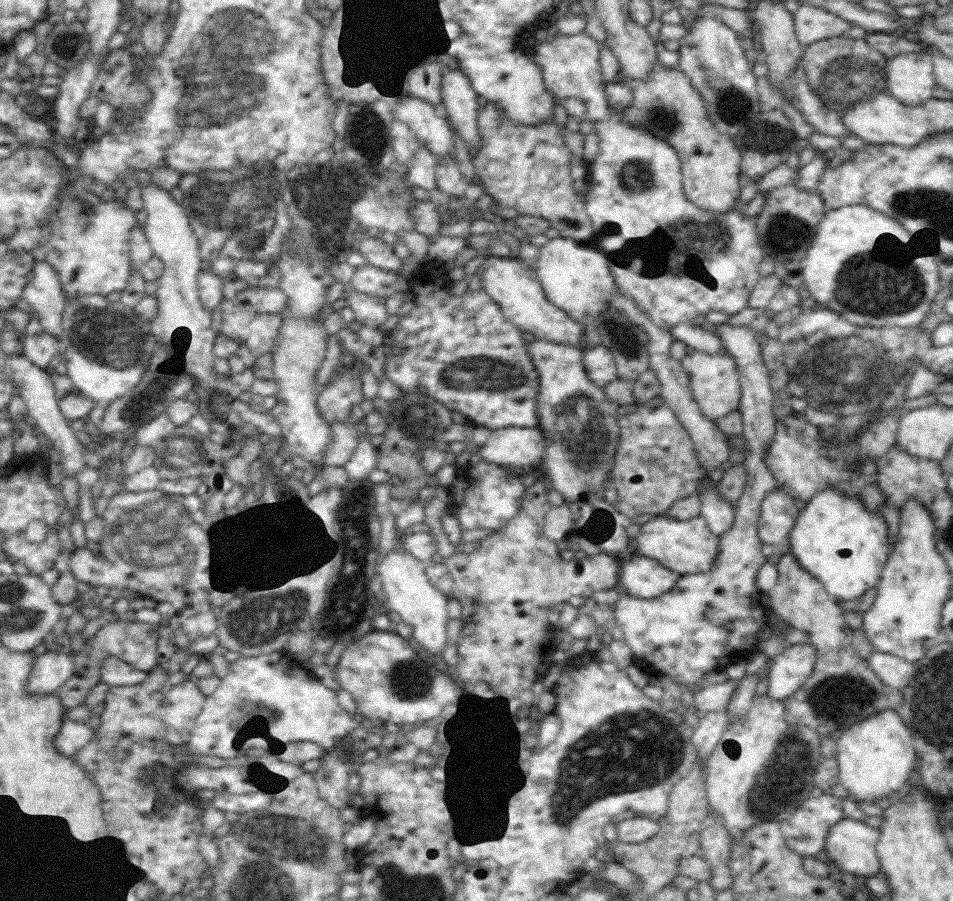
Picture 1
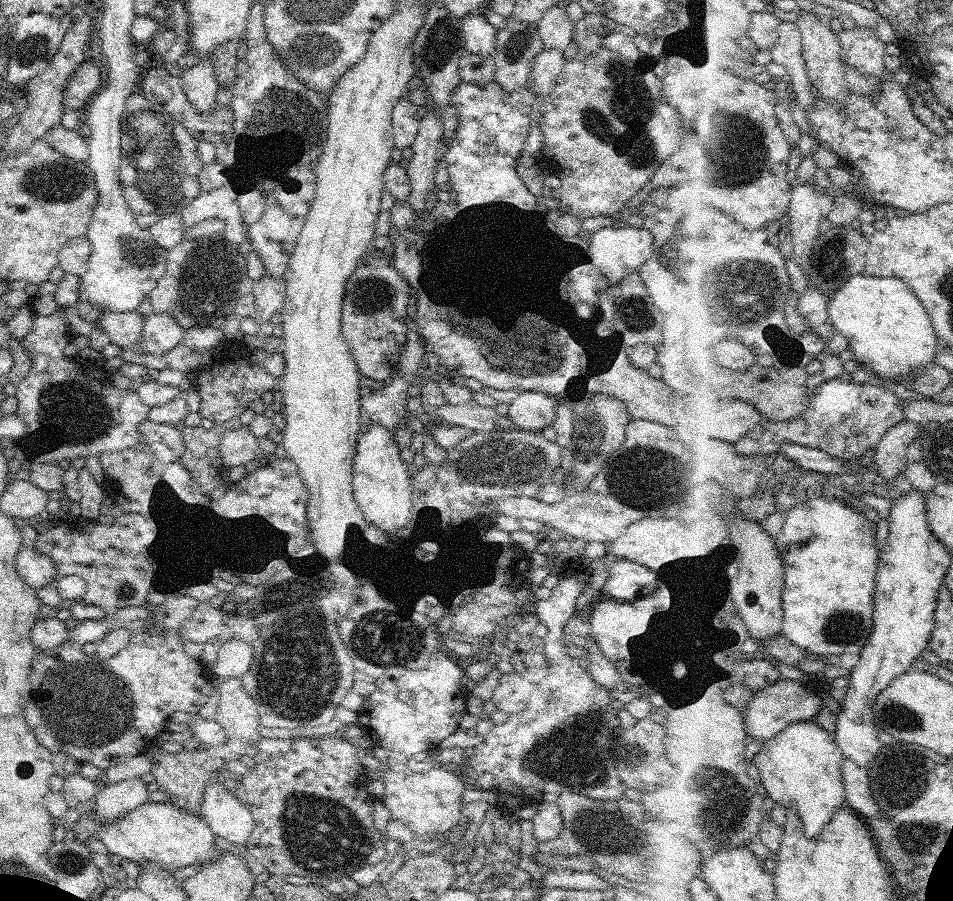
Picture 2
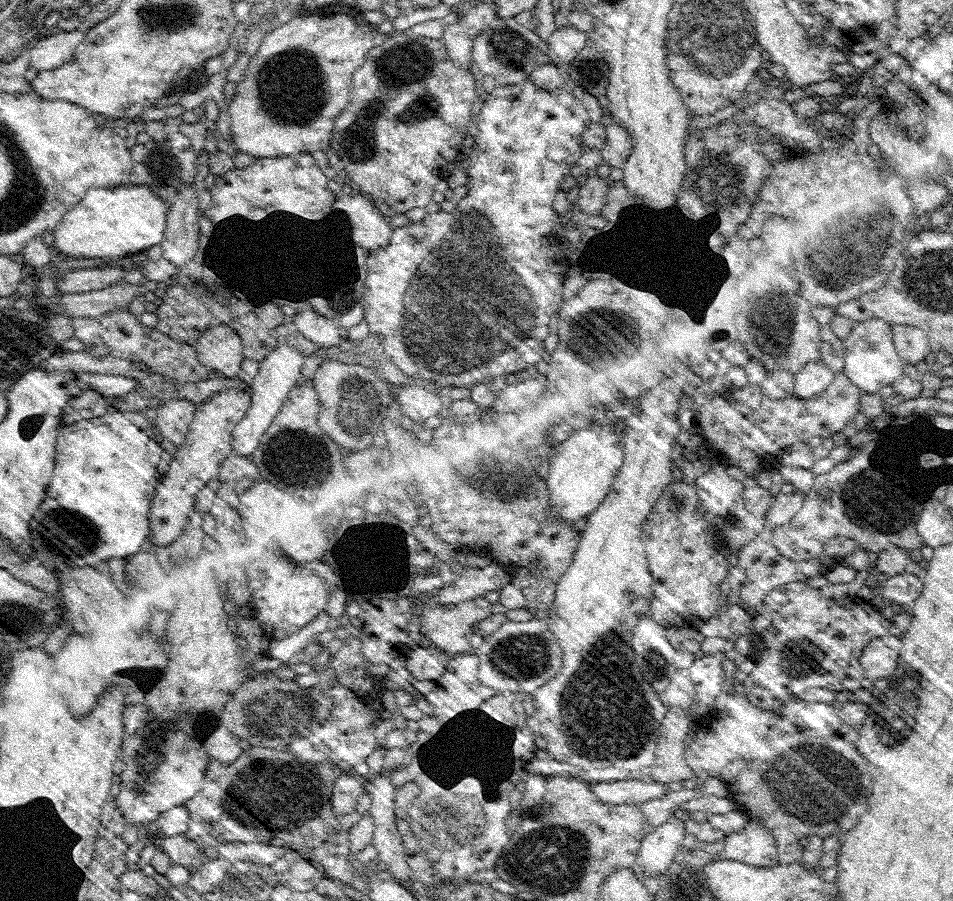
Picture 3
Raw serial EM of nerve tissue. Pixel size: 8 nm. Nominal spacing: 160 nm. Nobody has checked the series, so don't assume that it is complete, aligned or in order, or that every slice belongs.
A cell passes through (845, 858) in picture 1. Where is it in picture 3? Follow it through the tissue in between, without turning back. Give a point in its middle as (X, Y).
(164, 768)

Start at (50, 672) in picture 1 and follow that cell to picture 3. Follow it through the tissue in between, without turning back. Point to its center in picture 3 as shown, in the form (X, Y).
(879, 659)

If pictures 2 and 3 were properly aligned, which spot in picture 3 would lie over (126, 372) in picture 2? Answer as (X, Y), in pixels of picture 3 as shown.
(841, 452)

